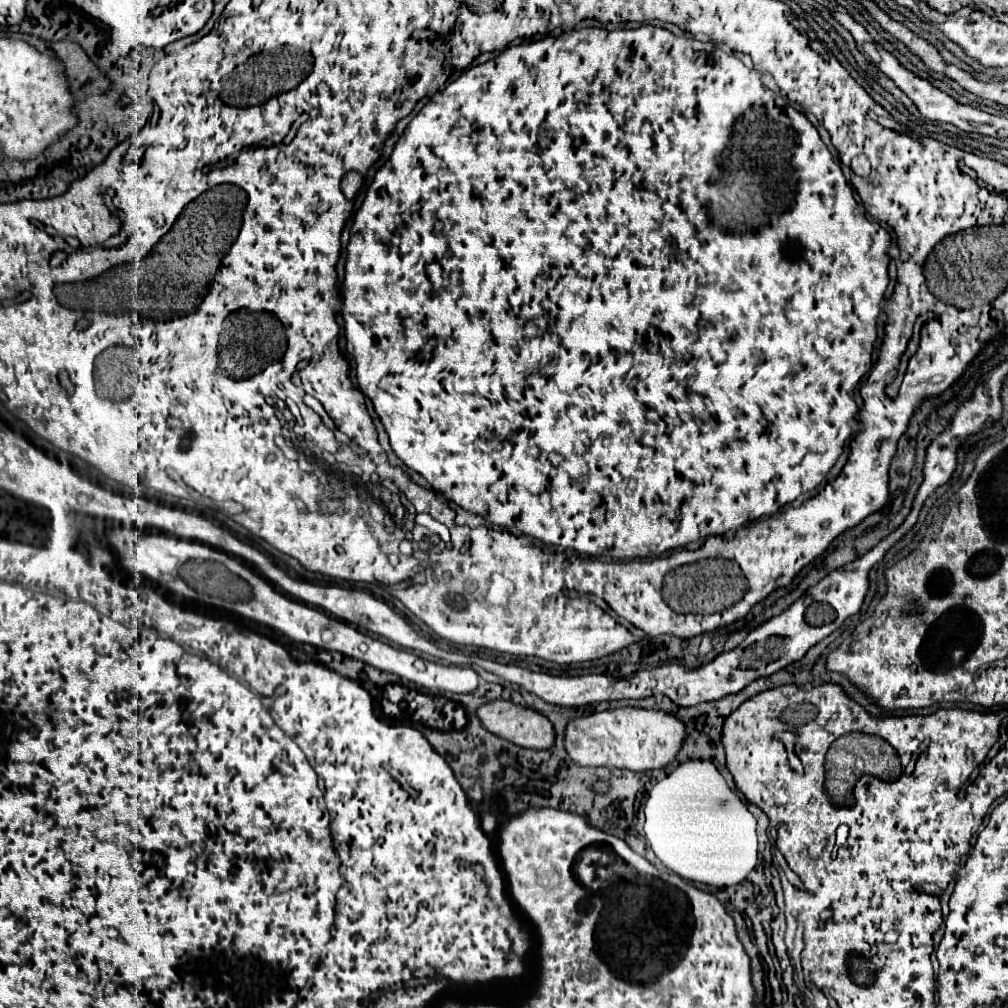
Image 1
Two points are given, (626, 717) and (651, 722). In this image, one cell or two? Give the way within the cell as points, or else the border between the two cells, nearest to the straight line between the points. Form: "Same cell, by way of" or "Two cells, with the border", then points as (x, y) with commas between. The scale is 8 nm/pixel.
Same cell, by way of (639, 719)

